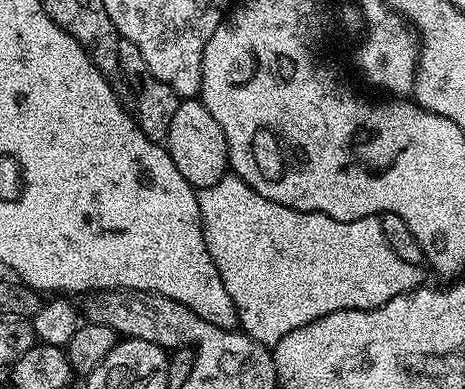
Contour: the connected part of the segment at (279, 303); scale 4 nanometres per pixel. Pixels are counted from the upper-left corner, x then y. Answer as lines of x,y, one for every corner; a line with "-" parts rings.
231,173
224,175
218,185
210,185
199,192
200,197
200,220
204,226
204,240
210,249
210,257
222,277
222,285
226,285
226,293
230,293
230,301
234,301
234,309
240,318
238,327
245,335
249,335
254,341
258,341
266,348
275,347
286,333
294,333
294,329
302,329
302,325
310,325
310,321
318,321
318,317
326,317
335,311
346,309
374,309
386,305
394,297
398,297
403,291
412,291
415,287
425,282
425,268
421,265
410,265
410,261
402,261
397,257
394,249
386,242
382,234
382,225
377,216
362,217
358,221
334,221
334,217
326,217
322,213
310,213
309,211
295,211
278,201
270,201
270,197
262,197
262,193
254,193
246,181
242,181

